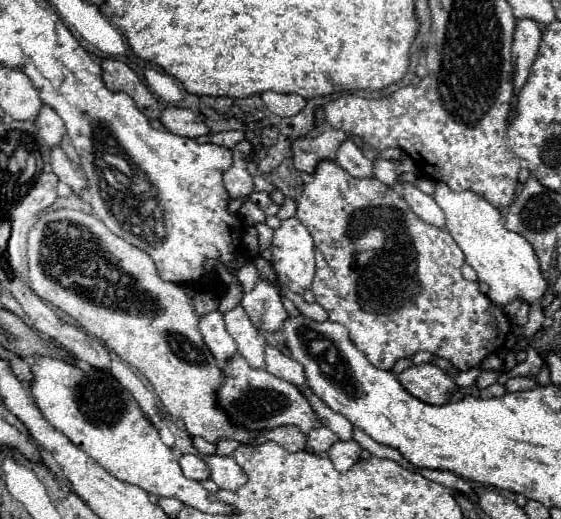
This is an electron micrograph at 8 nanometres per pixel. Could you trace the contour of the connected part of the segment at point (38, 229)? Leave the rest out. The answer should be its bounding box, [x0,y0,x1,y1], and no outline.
[27,208,259,444]

